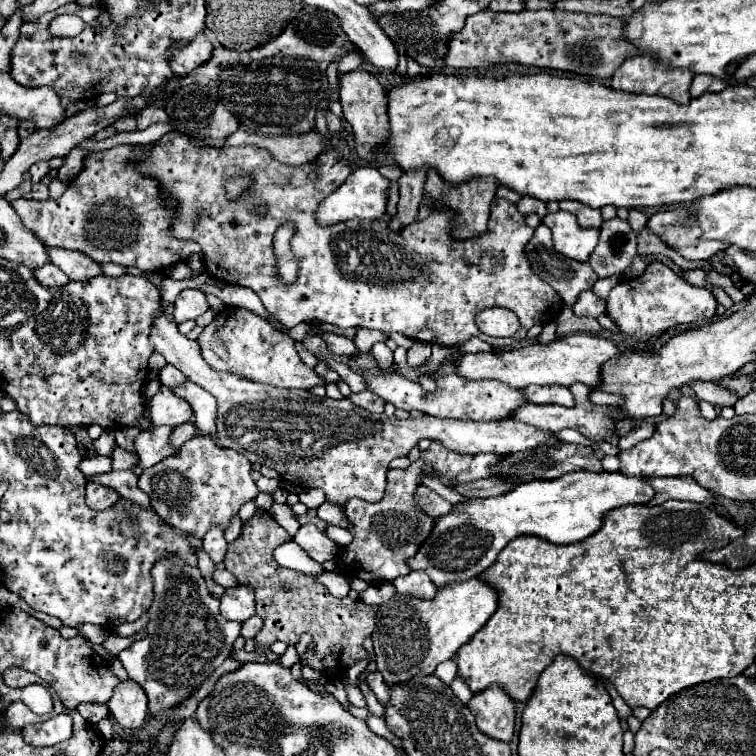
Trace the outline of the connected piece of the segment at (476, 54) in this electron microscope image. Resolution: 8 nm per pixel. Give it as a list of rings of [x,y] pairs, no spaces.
[[[482,10],[468,18],[464,30],[452,38],[444,62],[456,70],[516,62],[588,78],[612,78],[620,64],[636,54],[642,52],[624,38],[624,18],[564,10],[522,10],[518,14]]]

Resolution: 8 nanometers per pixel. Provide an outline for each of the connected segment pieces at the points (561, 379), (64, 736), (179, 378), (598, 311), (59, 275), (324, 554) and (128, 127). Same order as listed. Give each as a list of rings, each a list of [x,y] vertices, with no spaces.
[[[570,334],[558,338],[550,344],[530,344],[522,350],[506,352],[480,352],[464,354],[456,360],[456,370],[468,380],[500,380],[512,388],[526,388],[530,384],[538,386],[570,386],[574,382],[584,382],[590,388],[600,386],[602,382],[602,364],[618,354],[618,346],[600,334]]]
[[[58,714],[42,724],[28,724],[20,730],[22,738],[32,746],[54,746],[62,740],[68,740],[72,734],[70,714]]]
[[[166,364],[166,366],[160,370],[160,380],[162,380],[162,384],[164,384],[164,386],[174,388],[174,386],[178,386],[180,382],[184,382],[186,378],[184,378],[184,376],[174,368],[174,366]]]
[[[592,290],[584,292],[578,302],[572,306],[576,316],[592,316],[598,318],[602,314],[606,314],[606,300],[602,300],[600,296],[596,296]]]
[[[54,264],[36,268],[36,270],[34,270],[34,278],[36,278],[42,286],[46,286],[46,288],[52,288],[52,286],[64,286],[64,284],[70,282],[68,276],[66,276],[60,268],[56,268]]]
[[[306,524],[298,530],[298,534],[294,536],[294,540],[308,552],[308,556],[320,564],[332,560],[336,556],[338,546],[322,532],[318,532],[318,528],[314,524]]]
[[[127,115],[114,122],[118,131],[131,132],[137,129],[136,115]]]

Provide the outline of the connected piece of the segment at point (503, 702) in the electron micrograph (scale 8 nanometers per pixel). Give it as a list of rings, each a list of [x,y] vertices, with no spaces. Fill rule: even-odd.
[[[490,686],[488,690],[474,692],[468,700],[470,712],[476,716],[478,728],[490,738],[510,742],[514,736],[514,700],[502,686]]]

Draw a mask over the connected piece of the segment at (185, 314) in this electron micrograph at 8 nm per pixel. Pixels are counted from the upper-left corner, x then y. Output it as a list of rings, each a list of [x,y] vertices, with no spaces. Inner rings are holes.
[[[182,290],[174,302],[174,320],[178,324],[184,320],[196,320],[208,308],[210,306],[202,290]]]

